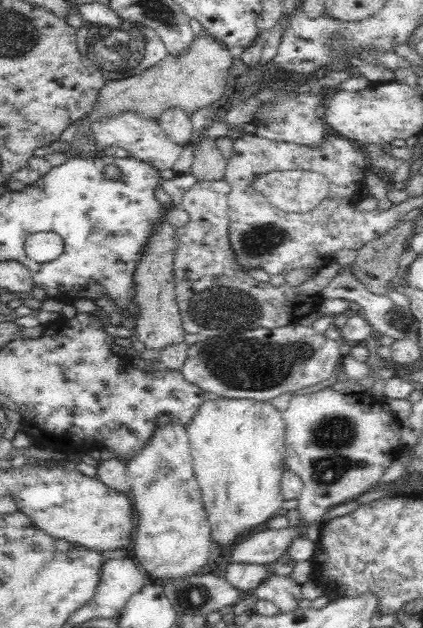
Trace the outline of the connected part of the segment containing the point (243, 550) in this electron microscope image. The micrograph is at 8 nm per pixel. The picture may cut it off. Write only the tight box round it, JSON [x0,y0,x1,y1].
[229,527,301,566]

